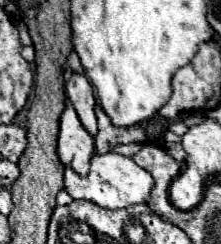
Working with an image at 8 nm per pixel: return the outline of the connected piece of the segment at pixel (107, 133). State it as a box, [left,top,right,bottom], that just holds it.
[94,107,146,155]

